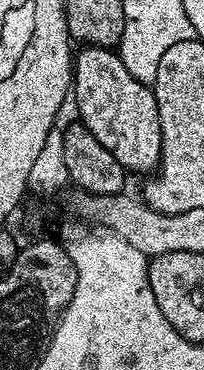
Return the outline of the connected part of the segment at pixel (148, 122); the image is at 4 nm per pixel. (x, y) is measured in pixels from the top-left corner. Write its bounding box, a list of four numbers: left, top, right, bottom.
[73,45,163,172]

